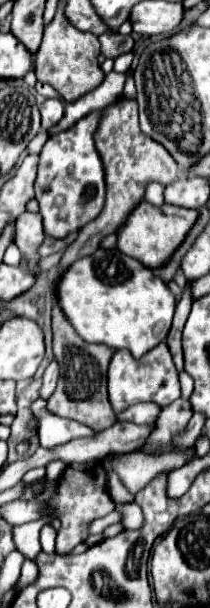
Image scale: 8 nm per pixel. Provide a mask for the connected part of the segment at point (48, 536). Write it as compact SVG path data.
M46 524L40 530L40 546L42 546L42 550L54 552L54 540L56 540L56 530L50 524Z

